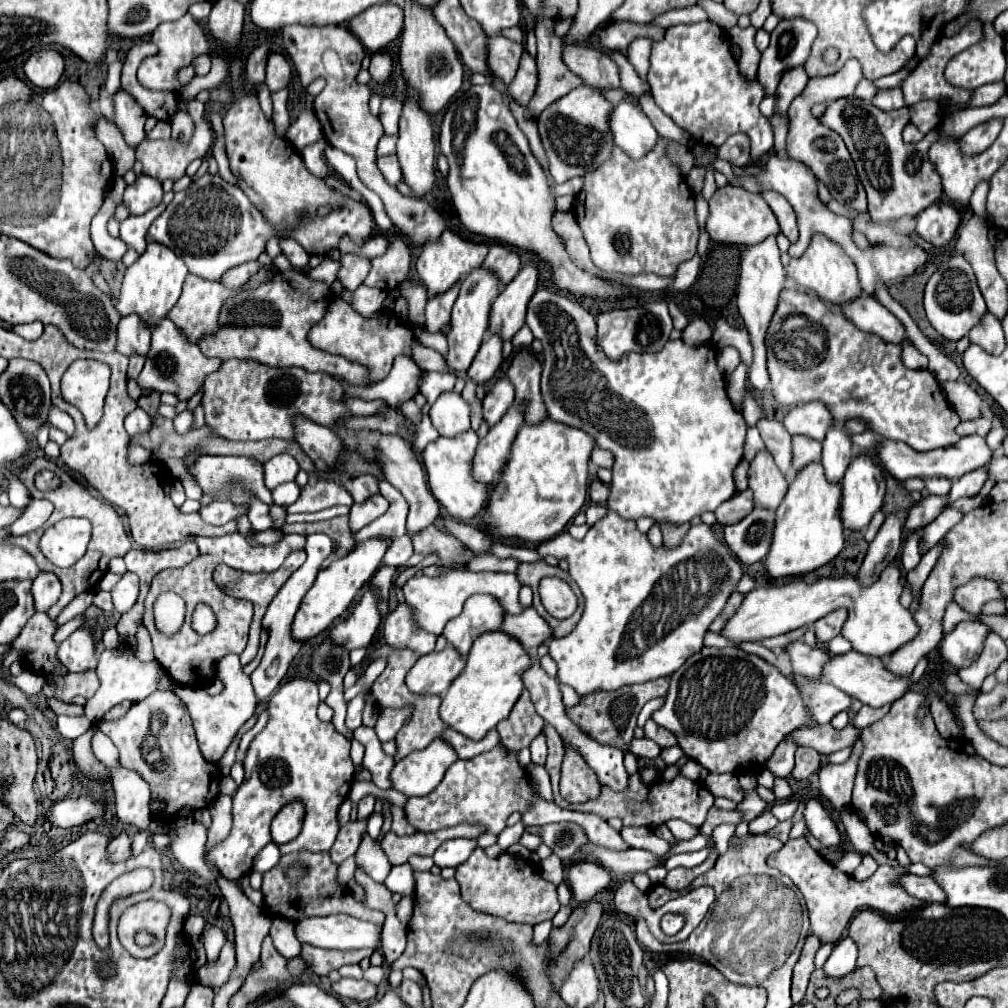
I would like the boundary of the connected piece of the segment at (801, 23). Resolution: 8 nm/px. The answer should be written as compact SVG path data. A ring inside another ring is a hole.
M804 18L780 20L772 32L770 46L762 52L758 64L758 80L766 88L766 94L774 94L780 78L786 70L800 66L810 56L812 42L816 38L816 26Z

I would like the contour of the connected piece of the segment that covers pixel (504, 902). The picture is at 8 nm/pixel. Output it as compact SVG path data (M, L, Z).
M476 848L470 858L456 868L456 882L460 884L464 902L468 902L474 910L508 922L534 926L554 918L560 908L556 886L542 878L538 864L532 858L522 858L510 852L504 852L498 858L488 858L482 848Z

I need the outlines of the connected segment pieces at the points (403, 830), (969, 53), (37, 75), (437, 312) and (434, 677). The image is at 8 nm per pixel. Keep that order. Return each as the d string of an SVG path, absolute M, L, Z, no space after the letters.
M390 806L392 810L392 830L396 834L412 834L416 832L408 822L406 822L406 816L404 816L404 810L398 808L398 806Z
M990 22L984 24L984 36L978 44L956 54L946 66L946 80L962 90L974 90L988 82L1004 78L1004 38Z
M40 50L24 62L26 78L38 88L54 88L64 72L64 58L58 50Z
M454 286L446 294L436 294L426 304L426 330L428 332L440 332L450 322L450 310L458 296L460 286Z
M450 646L440 652L420 656L418 662L406 676L406 684L416 694L438 694L444 696L452 680L462 672L466 658L458 658Z

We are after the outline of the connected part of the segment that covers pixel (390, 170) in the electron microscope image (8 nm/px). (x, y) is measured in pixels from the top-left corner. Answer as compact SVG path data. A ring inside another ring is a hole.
M396 156L378 158L378 168L384 174L384 178L386 178L388 184L396 186L402 180L402 170L400 170L400 164L398 164L398 158Z

